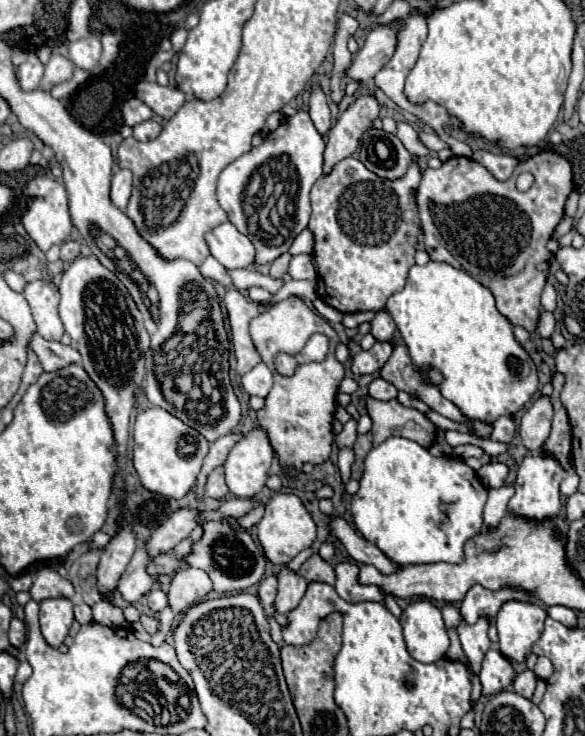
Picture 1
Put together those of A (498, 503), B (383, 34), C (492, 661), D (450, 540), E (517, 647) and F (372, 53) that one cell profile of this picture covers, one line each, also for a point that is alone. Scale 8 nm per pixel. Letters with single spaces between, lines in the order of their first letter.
A
B F
C
D
E

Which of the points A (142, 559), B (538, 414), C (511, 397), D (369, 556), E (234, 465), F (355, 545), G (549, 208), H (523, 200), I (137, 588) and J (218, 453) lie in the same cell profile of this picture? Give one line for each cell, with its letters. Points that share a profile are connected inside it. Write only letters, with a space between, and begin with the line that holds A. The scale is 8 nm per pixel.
A I
B
C
D F
E
G H
J

